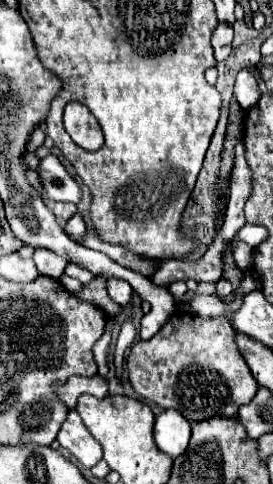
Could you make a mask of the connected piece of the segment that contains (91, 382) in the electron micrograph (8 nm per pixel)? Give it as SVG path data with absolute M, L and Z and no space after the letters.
M101 374L95 376L71 376L63 386L55 386L61 402L73 410L77 406L77 398L81 394L93 394L97 398L107 396L107 380Z

